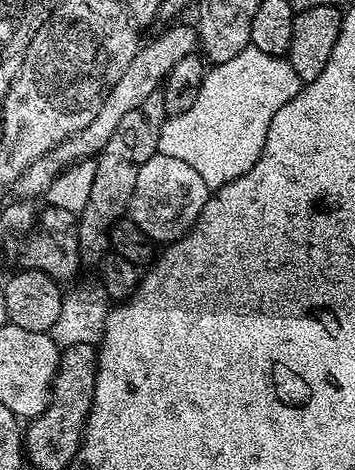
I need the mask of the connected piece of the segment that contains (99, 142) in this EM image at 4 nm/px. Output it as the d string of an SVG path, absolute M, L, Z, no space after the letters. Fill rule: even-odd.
M179 23L168 24L171 26L164 33L157 34L152 41L144 40L140 44L137 55L133 57L133 63L129 63L129 68L125 71L125 75L121 75L121 79L117 79L116 86L110 91L105 103L101 106L99 114L95 116L92 123L87 125L79 134L75 134L70 139L63 141L52 152L42 156L39 160L35 160L26 169L17 185L20 198L31 199L27 197L46 194L48 188L60 173L72 167L74 163L94 158L109 143L109 138L113 135L113 131L117 131L118 125L121 124L121 118L128 111L133 111L133 107L145 103L145 99L149 99L149 95L158 93L164 88L168 75L171 74L177 63L184 57L194 54L197 49L195 44L199 45L201 41L194 24L192 26L175 24Z

